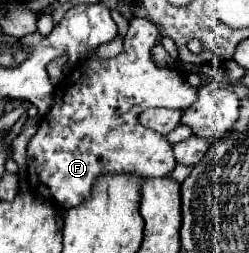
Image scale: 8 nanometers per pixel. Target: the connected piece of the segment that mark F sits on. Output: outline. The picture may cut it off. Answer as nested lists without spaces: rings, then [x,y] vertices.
[[[133,18],[129,22],[129,32],[123,38],[123,52],[113,56],[109,62],[95,60],[89,56],[79,62],[61,82],[63,86],[55,92],[55,102],[47,112],[47,118],[41,122],[37,134],[29,140],[27,146],[27,170],[31,190],[59,208],[69,210],[79,206],[93,190],[93,184],[107,174],[135,174],[141,178],[151,176],[169,176],[177,164],[173,158],[171,142],[139,124],[139,114],[147,108],[165,106],[165,108],[187,108],[197,100],[197,88],[185,82],[185,76],[179,70],[159,68],[151,60],[151,48],[159,40],[157,28],[145,18]]]

